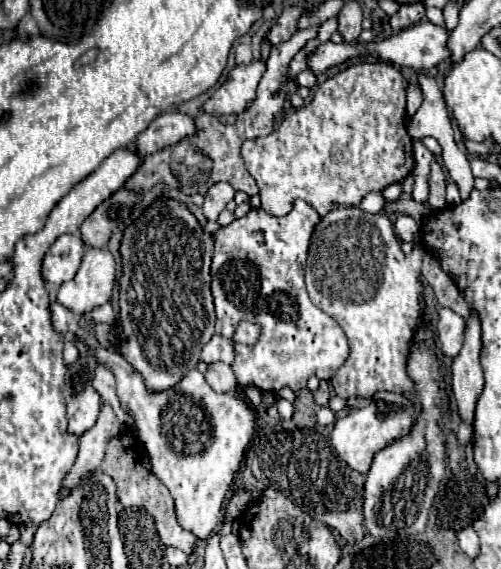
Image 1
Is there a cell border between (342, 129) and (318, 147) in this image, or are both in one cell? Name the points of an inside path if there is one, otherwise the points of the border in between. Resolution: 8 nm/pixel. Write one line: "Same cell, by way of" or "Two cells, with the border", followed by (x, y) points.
Same cell, by way of (326, 133)

